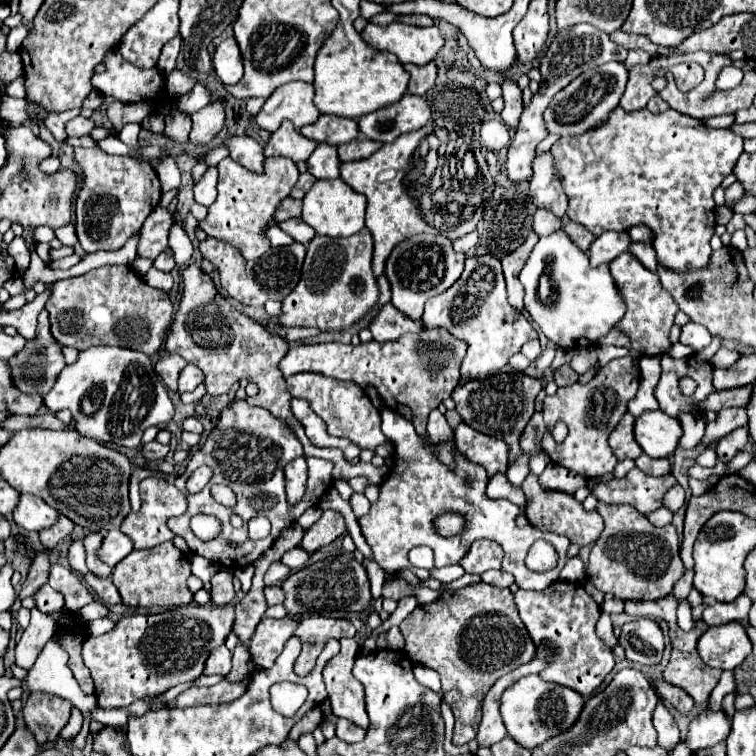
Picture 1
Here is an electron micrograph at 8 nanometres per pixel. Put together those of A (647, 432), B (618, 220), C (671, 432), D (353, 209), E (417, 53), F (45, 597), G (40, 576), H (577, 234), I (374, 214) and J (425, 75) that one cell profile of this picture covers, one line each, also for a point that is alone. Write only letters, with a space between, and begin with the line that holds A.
A C
B
D
E
F
G
H
I
J

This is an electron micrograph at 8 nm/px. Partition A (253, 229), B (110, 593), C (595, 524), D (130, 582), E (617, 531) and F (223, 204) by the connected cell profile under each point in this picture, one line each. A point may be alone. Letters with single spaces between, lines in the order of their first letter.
A F
B
C
D
E

